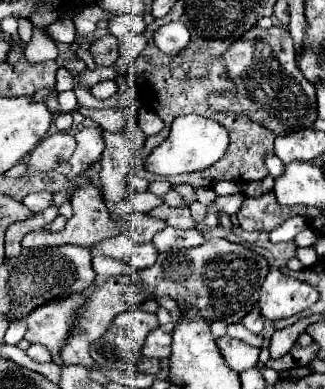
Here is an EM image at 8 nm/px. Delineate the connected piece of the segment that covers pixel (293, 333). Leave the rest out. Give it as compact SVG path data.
M302 320L290 328L276 330L270 340L270 358L280 358L280 356L288 354L292 350L292 346L296 344L302 330L306 330L306 324L302 324Z

